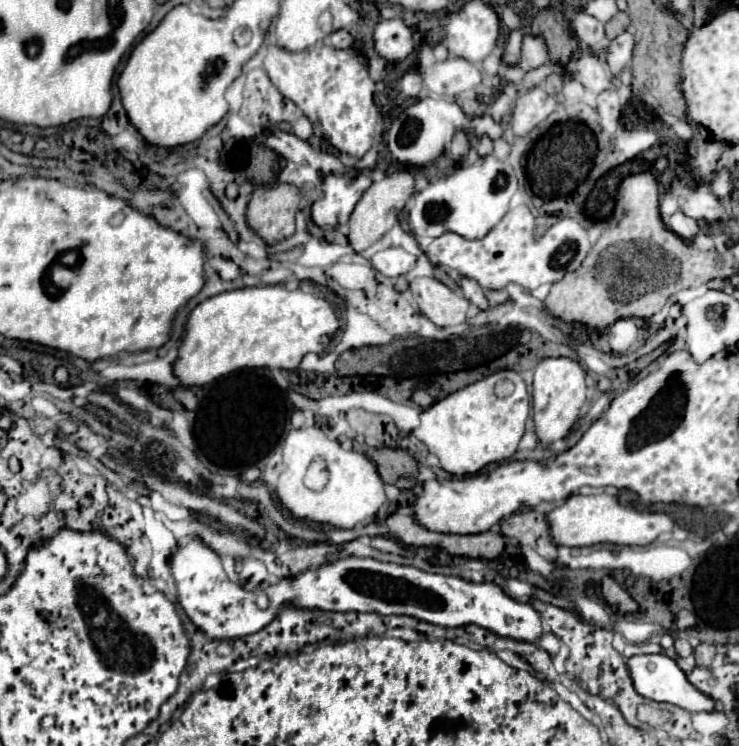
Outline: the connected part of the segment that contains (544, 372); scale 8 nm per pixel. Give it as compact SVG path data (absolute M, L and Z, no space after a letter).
M566 357L542 359L534 369L532 383L532 419L536 425L538 443L550 445L556 439L564 439L570 427L576 423L584 401L586 401L586 371L582 369L582 365Z

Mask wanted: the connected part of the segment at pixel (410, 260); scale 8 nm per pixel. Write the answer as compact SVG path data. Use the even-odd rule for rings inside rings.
M390 247L390 249L382 249L374 253L370 261L372 261L372 267L380 271L382 275L398 277L398 275L406 275L408 271L412 271L416 267L418 257L412 253L406 253L400 247Z

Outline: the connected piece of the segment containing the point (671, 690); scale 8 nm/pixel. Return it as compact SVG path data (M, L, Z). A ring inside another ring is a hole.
M634 655L626 661L626 669L630 673L630 679L634 683L634 689L652 701L658 703L670 703L682 709L688 709L692 713L696 711L714 711L714 701L706 695L702 695L696 687L692 687L682 673L682 669L668 657L668 655Z

